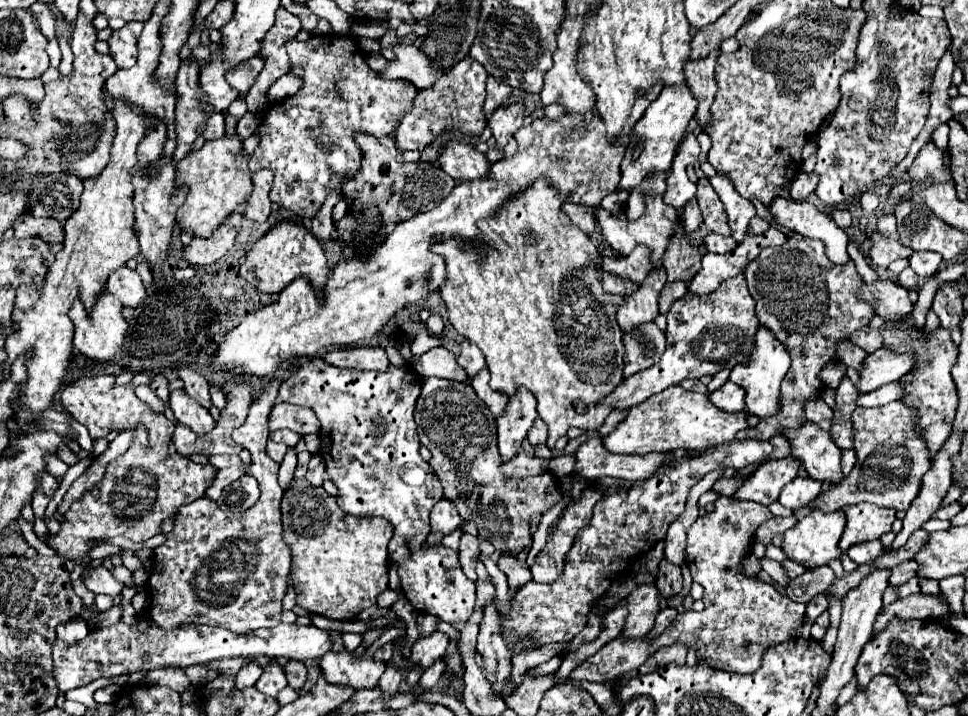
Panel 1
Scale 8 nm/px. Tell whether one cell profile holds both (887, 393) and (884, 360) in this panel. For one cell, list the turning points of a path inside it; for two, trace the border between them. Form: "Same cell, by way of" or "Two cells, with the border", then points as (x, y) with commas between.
Two cells, with the border (860, 394), (873, 392), (887, 383), (898, 381), (910, 370), (914, 370)

